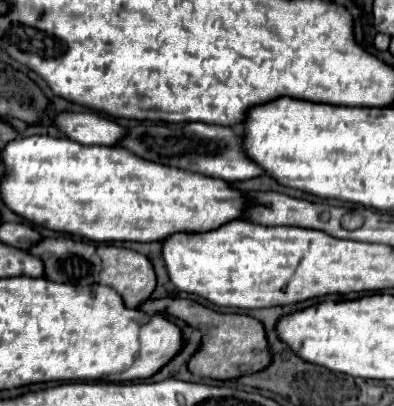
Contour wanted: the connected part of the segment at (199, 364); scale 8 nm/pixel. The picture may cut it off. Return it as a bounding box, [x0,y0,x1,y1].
[140,299,272,379]

